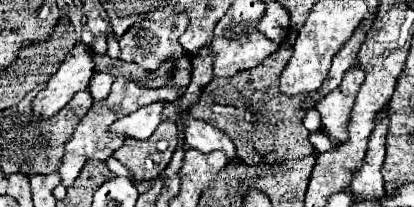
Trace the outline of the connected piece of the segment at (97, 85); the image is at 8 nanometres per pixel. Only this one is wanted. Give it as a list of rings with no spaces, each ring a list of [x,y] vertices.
[[[95,73],[91,83],[89,83],[89,93],[93,95],[95,101],[101,101],[101,99],[105,99],[109,95],[111,83],[113,83],[113,75],[109,75],[109,73]]]

